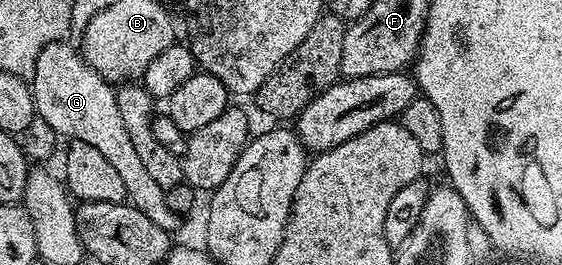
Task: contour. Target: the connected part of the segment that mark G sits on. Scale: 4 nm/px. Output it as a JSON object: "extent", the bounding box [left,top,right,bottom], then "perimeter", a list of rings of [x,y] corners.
{"extent":[32,41,180,233],"perimeter":[[[63,41],[48,45],[40,49],[36,57],[32,90],[37,118],[48,121],[48,125],[52,125],[63,140],[84,141],[84,145],[94,146],[116,168],[116,173],[120,173],[130,206],[140,209],[140,213],[149,217],[153,224],[160,225],[160,229],[174,233],[180,217],[168,209],[165,190],[154,186],[140,157],[136,157],[136,149],[128,138],[128,129],[124,129],[124,117],[118,108],[115,88],[92,70],[81,54],[75,48],[73,51],[68,44]]]}

